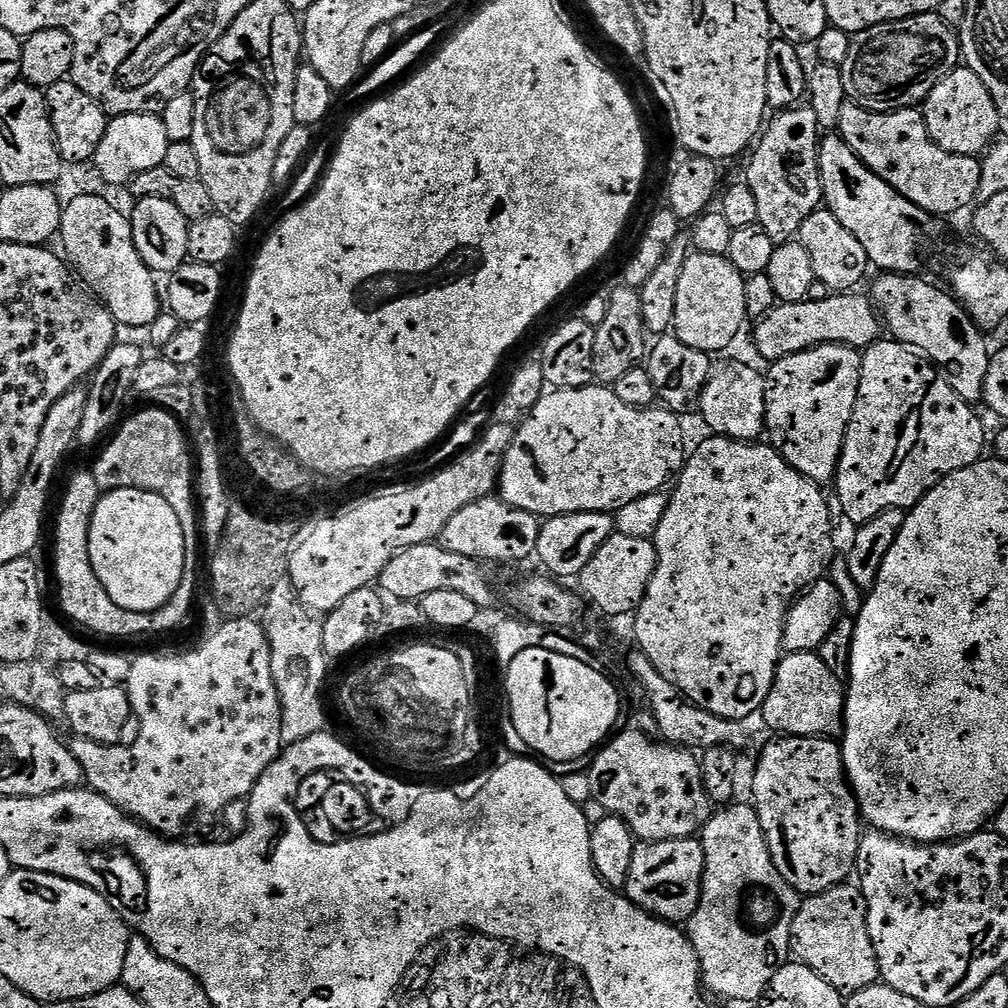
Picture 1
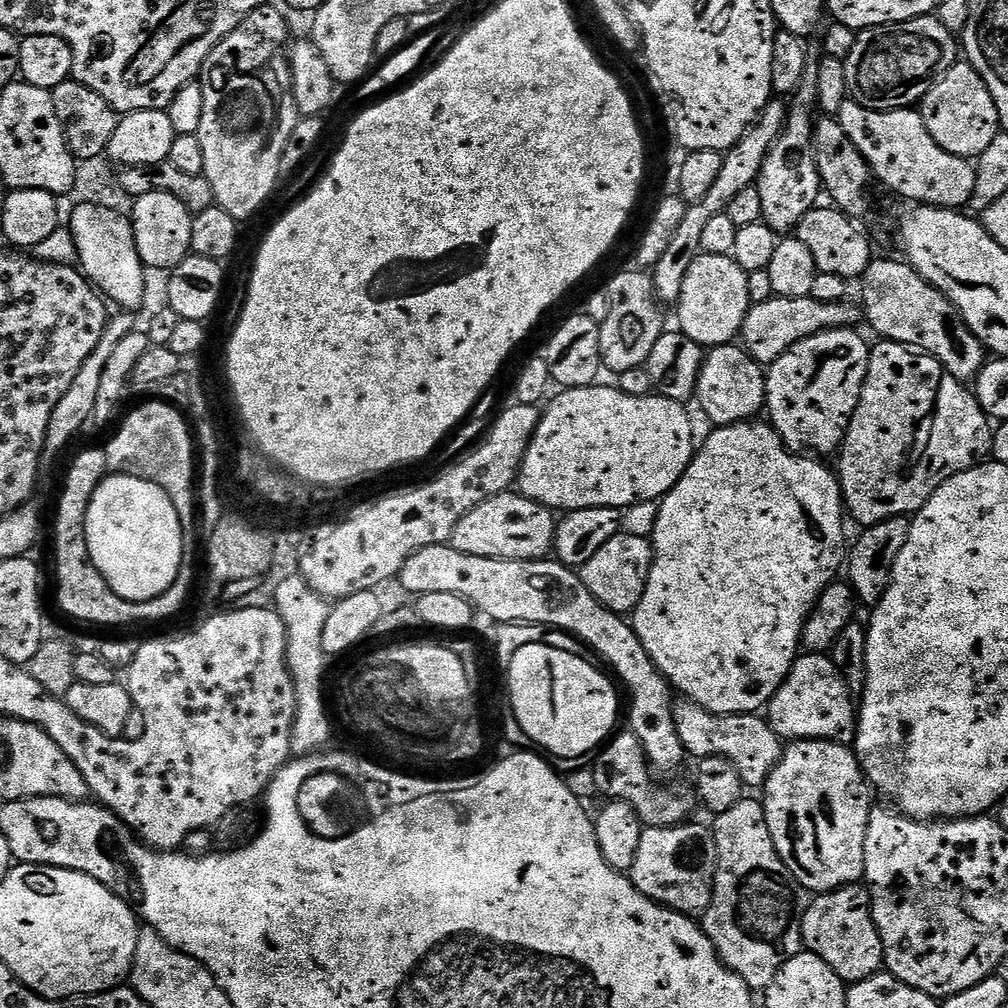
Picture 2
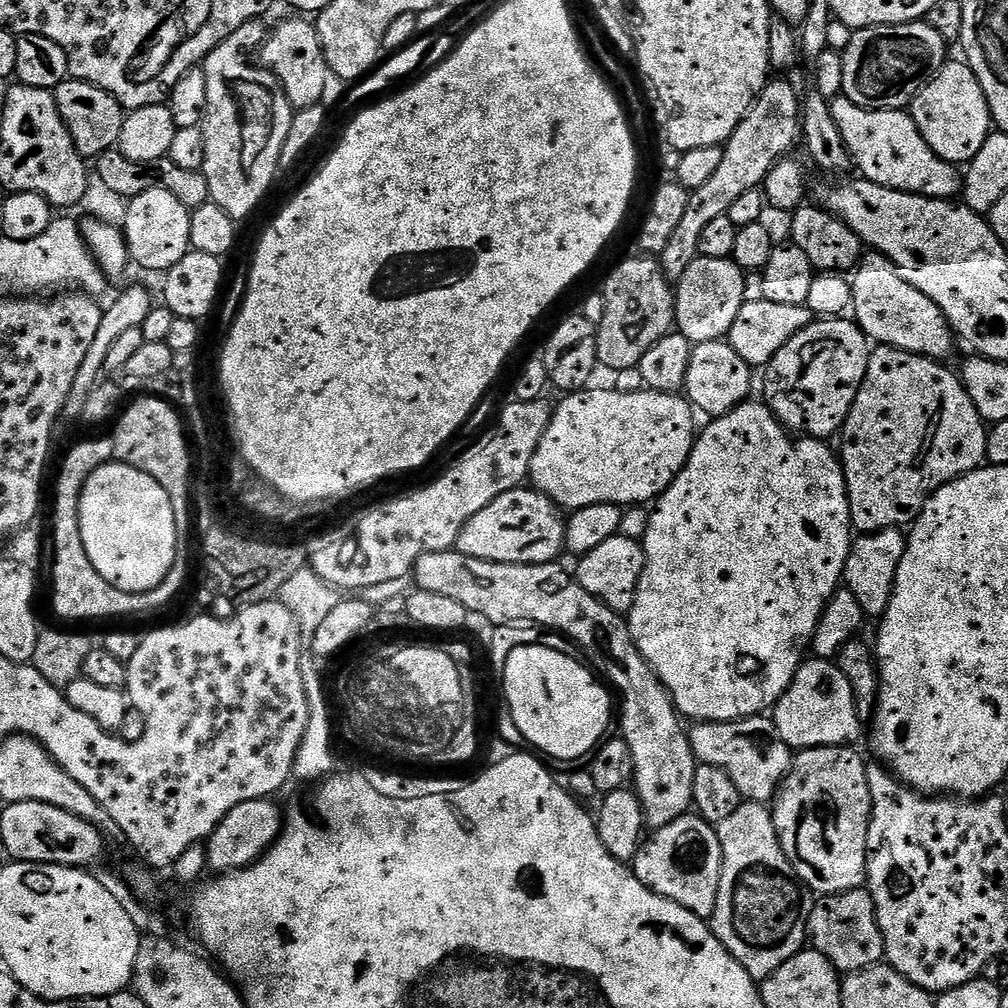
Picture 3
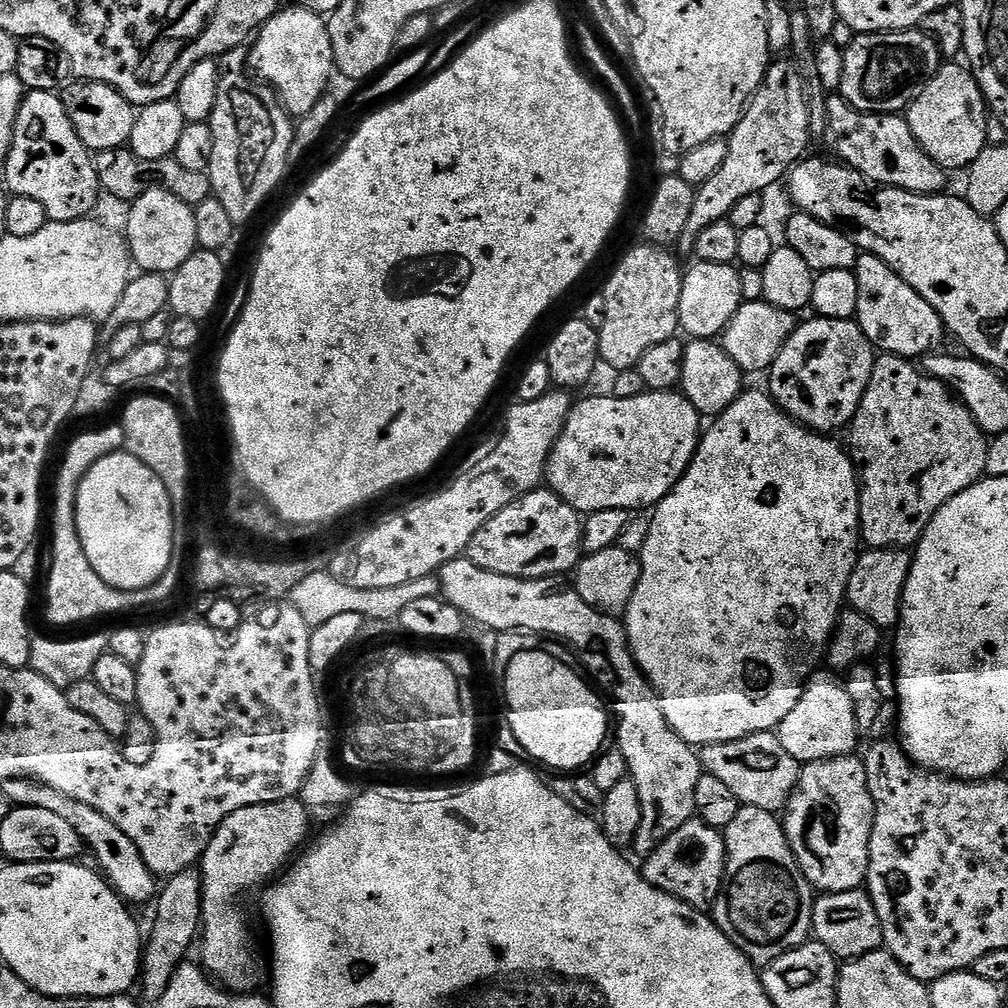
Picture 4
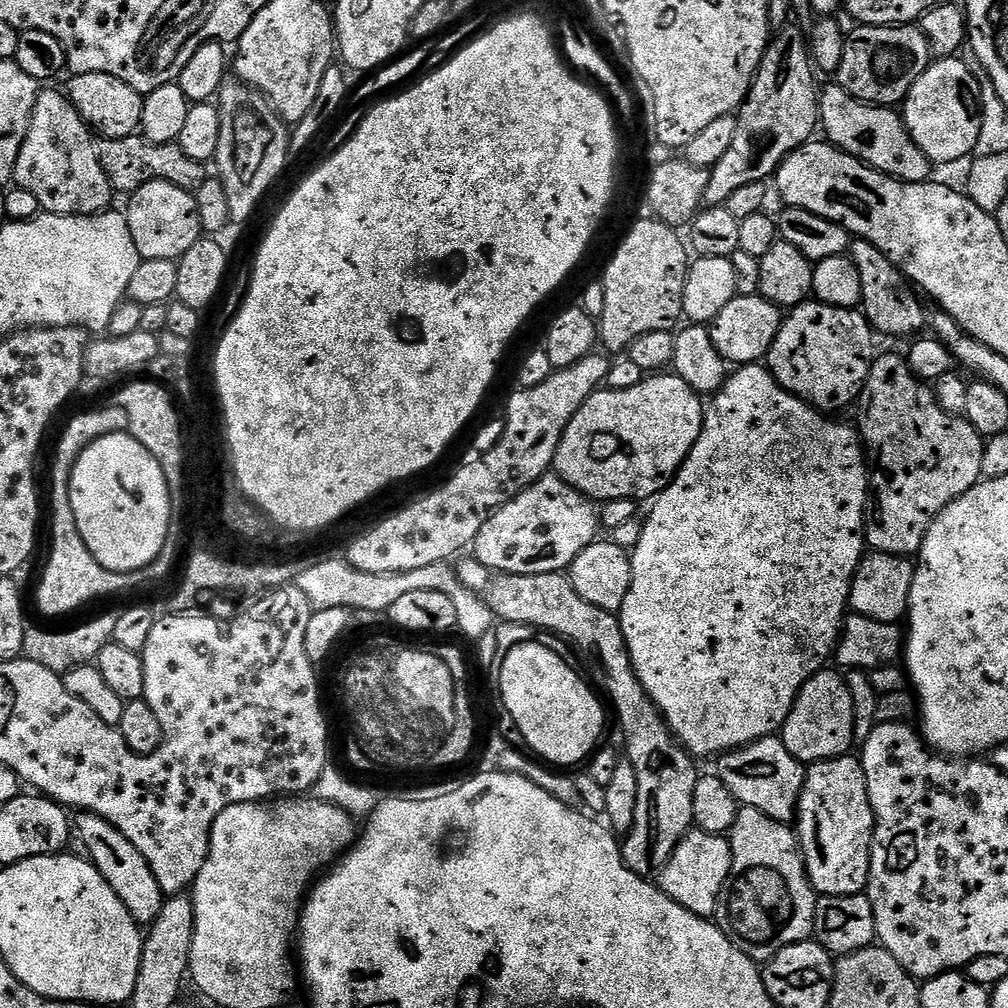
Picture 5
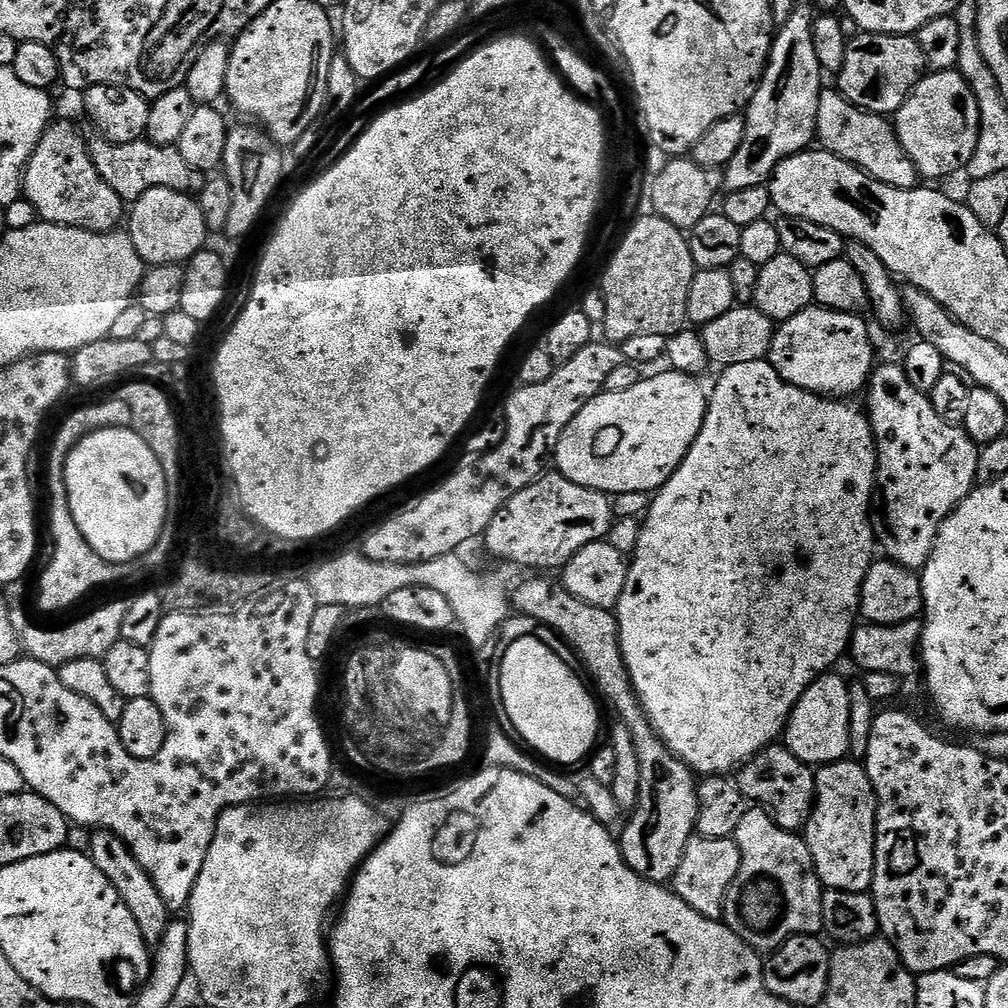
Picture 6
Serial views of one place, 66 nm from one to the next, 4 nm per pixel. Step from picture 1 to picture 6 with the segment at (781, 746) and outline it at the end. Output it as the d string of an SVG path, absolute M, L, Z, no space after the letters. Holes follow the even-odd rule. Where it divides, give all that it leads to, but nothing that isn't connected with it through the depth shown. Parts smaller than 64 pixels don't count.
M845 758L825 764L816 772L816 803L802 835L812 855L812 866L825 889L862 893L871 889L876 865L876 791L872 789L868 771L861 761Z

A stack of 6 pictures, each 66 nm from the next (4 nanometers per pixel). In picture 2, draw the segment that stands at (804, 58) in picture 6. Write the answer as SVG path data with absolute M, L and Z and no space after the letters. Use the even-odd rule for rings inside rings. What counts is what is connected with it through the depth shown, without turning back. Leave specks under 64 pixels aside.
M773 98L769 100L768 105L760 111L760 116L756 123L749 128L748 133L724 153L722 162L722 171L718 173L718 179L714 181L714 186L710 186L710 191L706 193L706 198L698 202L689 204L686 210L686 218L682 218L682 223L678 231L674 234L674 239L670 242L670 247L662 253L662 258L658 258L656 265L650 269L652 285L656 288L656 298L661 305L675 305L682 294L682 282L686 282L686 273L690 266L702 254L702 233L713 218L718 218L718 214L727 212L730 202L734 202L734 197L741 190L753 187L757 183L763 162L766 156L770 154L771 147L780 133L784 131L785 124L788 121L789 105L783 99Z

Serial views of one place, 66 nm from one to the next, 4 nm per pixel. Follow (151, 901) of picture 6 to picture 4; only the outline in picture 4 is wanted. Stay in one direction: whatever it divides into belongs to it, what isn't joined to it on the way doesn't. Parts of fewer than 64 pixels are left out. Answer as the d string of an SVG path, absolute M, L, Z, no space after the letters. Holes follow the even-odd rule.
M24 780L18 781L17 784L9 783L7 785L8 795L17 805L45 808L58 814L58 818L66 818L66 822L70 822L70 826L74 826L78 830L87 851L89 848L96 855L96 860L100 863L99 871L104 879L115 888L116 894L121 900L135 906L135 904L146 903L148 899L151 901L157 895L157 877L153 876L146 866L142 854L138 854L138 846L134 846L134 842L130 842L130 838L126 838L126 834L122 834L122 830L118 830L118 826L114 826L114 822L110 822L110 818L106 818L106 814L102 814L94 806L90 806L82 800L73 800L71 796L65 795L57 788L51 788L43 782L35 783L27 784Z

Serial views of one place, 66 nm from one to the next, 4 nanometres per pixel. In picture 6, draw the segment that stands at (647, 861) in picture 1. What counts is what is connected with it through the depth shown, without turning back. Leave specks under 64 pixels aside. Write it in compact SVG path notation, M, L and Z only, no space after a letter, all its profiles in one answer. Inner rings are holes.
M696 834L686 846L686 854L682 854L682 862L670 881L670 887L678 898L682 898L682 902L686 902L686 906L698 914L720 920L724 915L726 894L734 878L738 878L739 869L740 851L735 839L715 840Z

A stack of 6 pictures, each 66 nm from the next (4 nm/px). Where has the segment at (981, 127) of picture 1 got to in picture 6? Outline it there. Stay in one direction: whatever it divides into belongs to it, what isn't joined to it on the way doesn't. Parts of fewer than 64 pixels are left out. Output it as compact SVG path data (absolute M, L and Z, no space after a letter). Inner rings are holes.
M957 70L946 72L932 72L925 75L920 83L912 89L906 102L894 113L894 127L896 137L902 142L906 154L914 162L917 173L924 176L925 181L940 182L943 176L963 169L974 154L979 136L979 102L975 98L974 90L967 84L966 78Z

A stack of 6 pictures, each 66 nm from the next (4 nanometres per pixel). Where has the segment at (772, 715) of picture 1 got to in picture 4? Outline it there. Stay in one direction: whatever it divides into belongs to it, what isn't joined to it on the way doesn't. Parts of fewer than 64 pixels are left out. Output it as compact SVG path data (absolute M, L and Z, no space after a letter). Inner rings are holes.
M813 671L808 677L798 702L780 723L778 735L786 754L799 760L801 765L813 764L816 760L829 760L835 756L850 756L857 751L856 719L847 683L831 671Z

